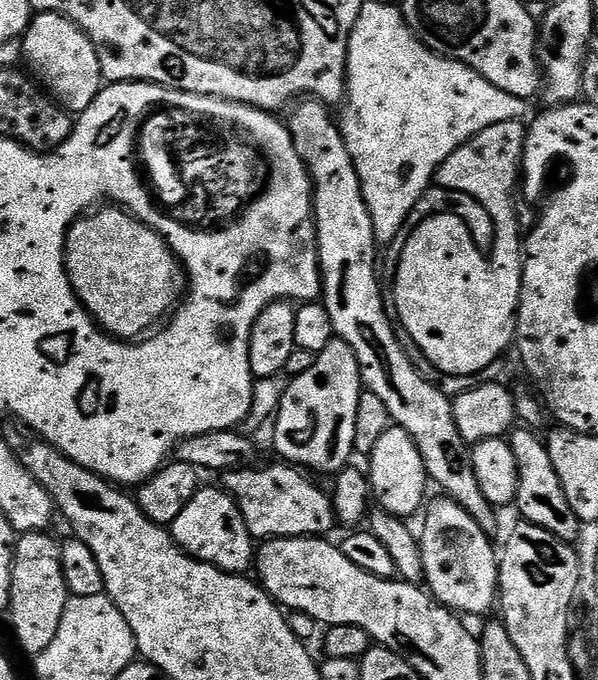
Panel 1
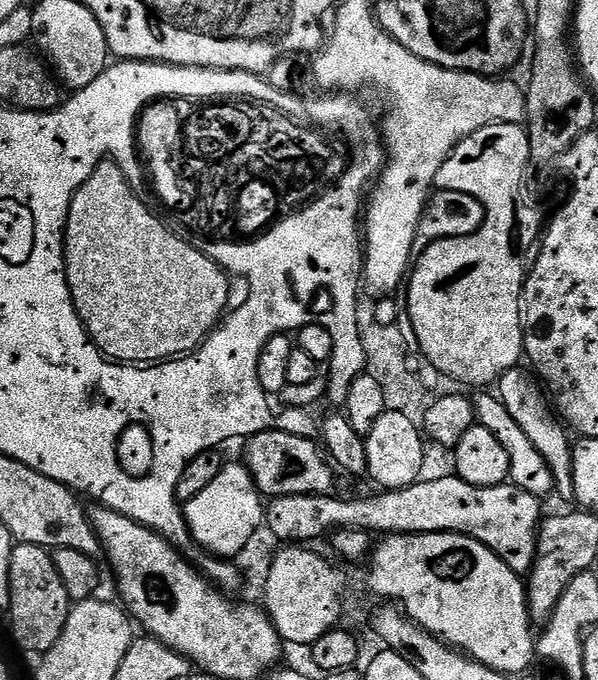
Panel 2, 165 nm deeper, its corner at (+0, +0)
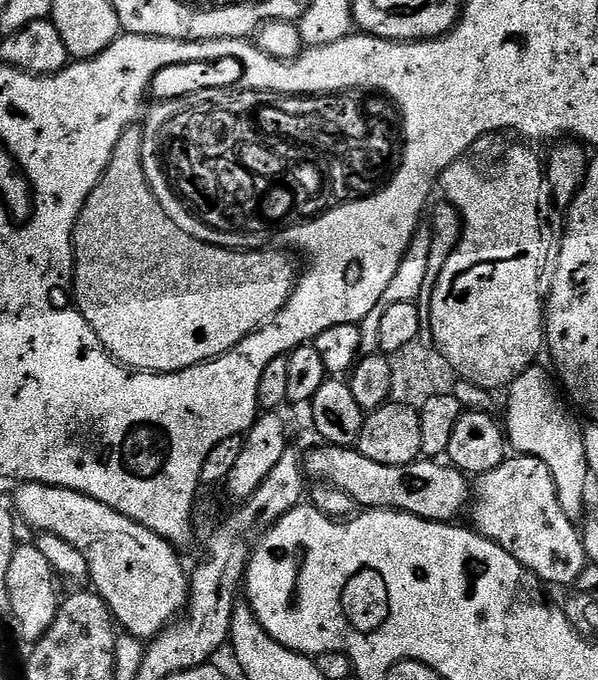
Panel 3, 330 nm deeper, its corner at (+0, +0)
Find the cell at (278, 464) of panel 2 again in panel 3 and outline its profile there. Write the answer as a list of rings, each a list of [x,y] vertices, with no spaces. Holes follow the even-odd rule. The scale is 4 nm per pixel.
[[[321,446],[316,448],[306,460],[306,472],[309,477],[318,476],[323,483],[332,485],[338,491],[342,491],[351,497],[353,505],[361,504],[364,510],[387,508],[390,512],[405,512],[414,514],[423,520],[433,522],[452,522],[460,511],[467,509],[470,504],[470,480],[463,472],[453,468],[444,462],[437,462],[432,458],[421,458],[403,464],[402,466],[386,466],[382,462],[373,462],[372,459],[363,456],[355,447],[331,447]]]

